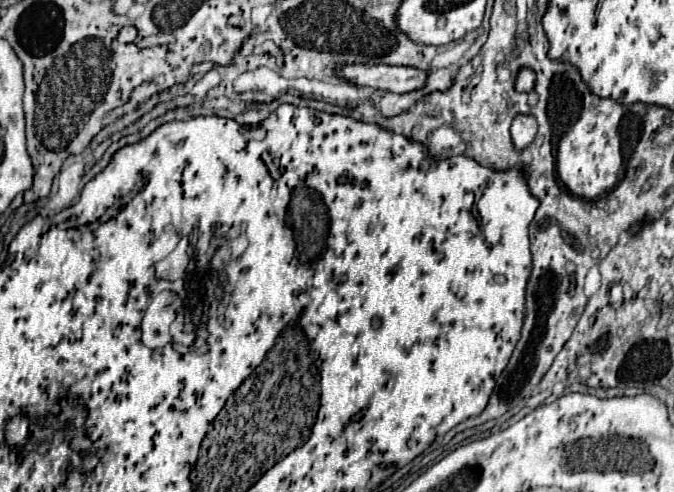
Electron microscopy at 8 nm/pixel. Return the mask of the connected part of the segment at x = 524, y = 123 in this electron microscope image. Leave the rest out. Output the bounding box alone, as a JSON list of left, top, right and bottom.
[512,115,536,151]

